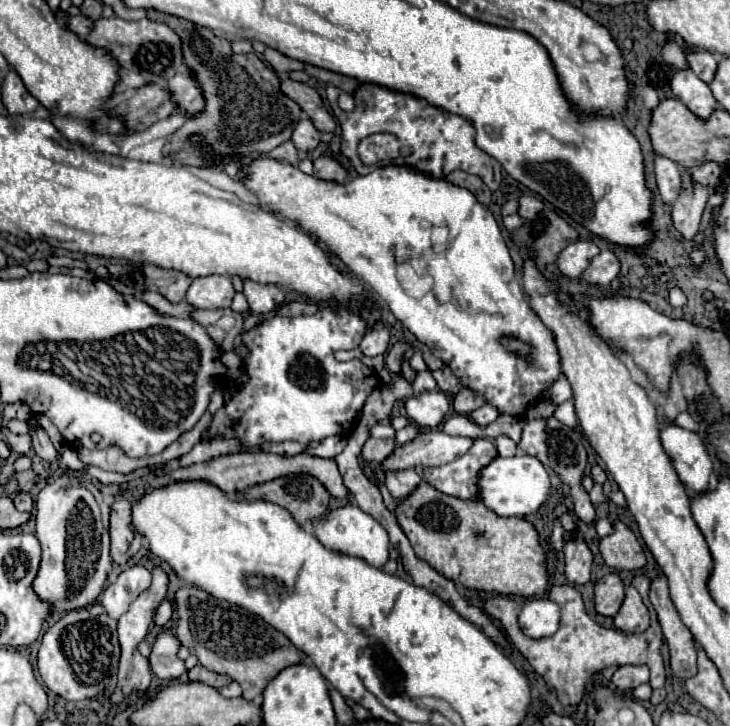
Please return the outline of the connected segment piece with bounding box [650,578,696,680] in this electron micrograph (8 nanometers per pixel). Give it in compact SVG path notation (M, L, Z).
M656 578L650 590L650 602L658 614L664 638L670 648L670 668L678 680L696 674L696 644L690 630L680 620L676 606L668 594L666 578Z

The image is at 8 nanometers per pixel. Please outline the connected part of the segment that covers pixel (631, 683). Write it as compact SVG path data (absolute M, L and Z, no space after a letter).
M620 666L612 674L612 684L618 692L628 692L640 684L648 682L648 668L646 666Z

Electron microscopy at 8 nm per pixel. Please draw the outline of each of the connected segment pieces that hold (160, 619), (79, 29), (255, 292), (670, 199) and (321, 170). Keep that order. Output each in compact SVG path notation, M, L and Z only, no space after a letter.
M162 602L160 606L158 606L158 610L156 610L156 616L154 616L154 624L156 624L156 628L162 628L162 626L166 626L166 622L170 622L170 618L172 618L172 602Z
M80 14L80 16L68 16L66 26L68 26L68 30L72 30L80 40L86 40L86 36L90 34L90 28L92 28L92 20L84 18L82 14Z
M244 280L244 296L254 314L270 314L284 302L284 292L272 284L258 284L254 280Z
M656 156L654 158L654 172L656 172L656 184L658 184L658 192L660 192L662 202L672 206L680 194L680 188L682 188L678 164L674 164L672 160L668 160L664 156Z
M316 158L314 160L314 178L342 184L346 180L346 176L348 176L348 172L334 158Z

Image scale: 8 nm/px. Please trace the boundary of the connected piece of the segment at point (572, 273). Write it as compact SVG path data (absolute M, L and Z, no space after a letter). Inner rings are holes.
M578 240L576 244L570 244L568 248L564 248L564 252L560 254L560 260L558 260L558 268L564 276L578 278L588 268L592 258L598 254L600 254L600 248L594 242Z

